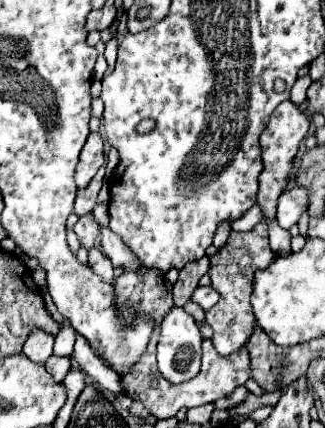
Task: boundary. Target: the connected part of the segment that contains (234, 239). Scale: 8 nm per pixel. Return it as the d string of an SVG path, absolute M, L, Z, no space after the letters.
M255 225L253 231L241 233L241 231L231 231L227 243L211 257L211 267L209 267L209 277L213 289L219 291L221 299L213 305L213 309L207 311L207 323L213 327L213 345L217 353L229 355L237 349L243 347L243 343L249 339L253 333L253 311L251 311L251 281L253 281L253 271L269 267L277 255L269 249L267 243L267 227Z

